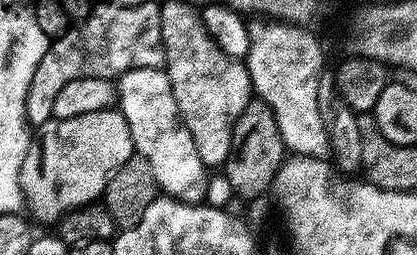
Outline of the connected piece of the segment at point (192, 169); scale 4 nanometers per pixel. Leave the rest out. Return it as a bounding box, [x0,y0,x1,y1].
[117,68,208,204]

